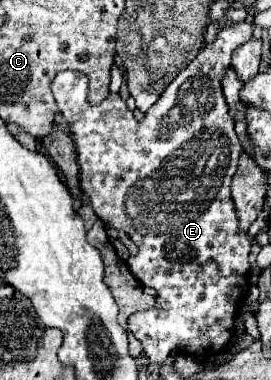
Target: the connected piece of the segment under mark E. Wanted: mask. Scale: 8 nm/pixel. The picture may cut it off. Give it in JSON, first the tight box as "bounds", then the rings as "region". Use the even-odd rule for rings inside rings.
{"bounds":[51,22,255,364],"region":[[[243,22],[221,30],[215,42],[205,46],[163,90],[141,122],[135,120],[119,94],[109,94],[101,104],[91,104],[87,100],[87,76],[81,72],[59,72],[51,84],[59,112],[67,120],[75,140],[81,190],[89,196],[95,216],[103,224],[125,232],[135,242],[139,254],[129,258],[127,266],[143,286],[151,286],[157,292],[157,306],[153,310],[129,318],[129,330],[143,344],[145,356],[157,364],[163,364],[173,350],[187,354],[221,352],[231,338],[235,310],[247,292],[249,248],[255,240],[249,240],[239,230],[229,194],[241,144],[221,92],[221,78],[229,68],[233,50],[251,38],[254,27],[253,23]]]}

